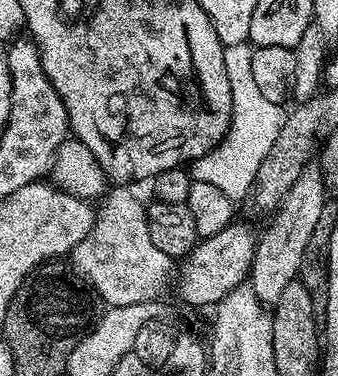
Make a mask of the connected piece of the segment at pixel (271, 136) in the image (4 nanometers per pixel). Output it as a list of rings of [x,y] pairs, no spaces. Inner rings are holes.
[[[248,43],[231,44],[225,50],[227,66],[227,82],[231,82],[231,126],[229,132],[217,147],[211,149],[203,158],[192,161],[188,165],[189,175],[199,182],[207,182],[210,186],[223,190],[227,198],[235,202],[248,197],[253,191],[255,174],[259,174],[259,166],[263,166],[263,158],[271,151],[275,138],[279,138],[279,130],[283,130],[286,109],[280,104],[270,102],[255,87],[255,77],[251,74],[251,48]]]

